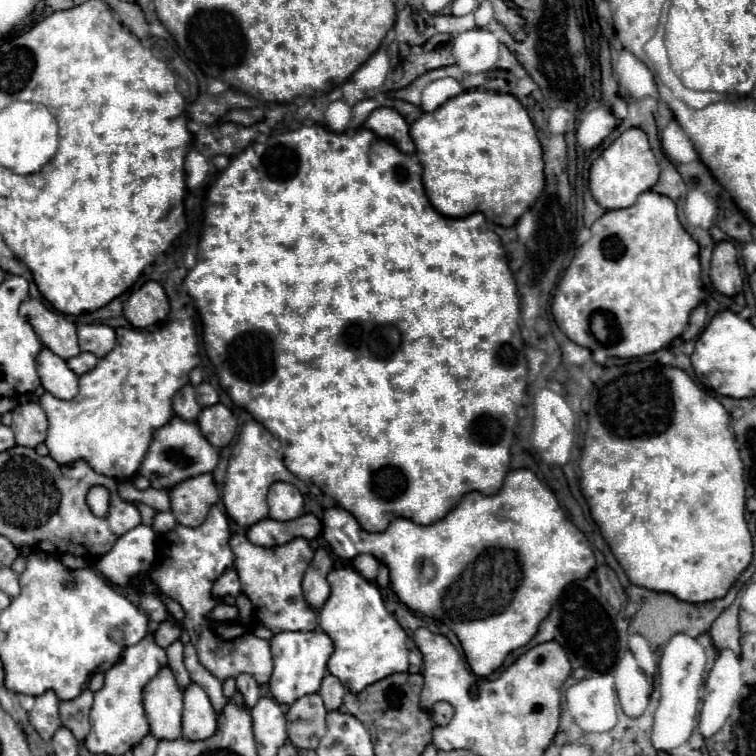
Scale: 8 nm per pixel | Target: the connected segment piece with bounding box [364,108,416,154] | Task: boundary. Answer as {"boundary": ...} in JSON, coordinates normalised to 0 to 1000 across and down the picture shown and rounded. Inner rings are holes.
{"boundary":[[[497,143],[487,153],[481,167],[487,172],[492,172],[497,180],[505,180],[508,185],[516,185],[516,190],[521,190],[532,201],[537,201],[537,204],[550,201],[548,188],[542,185],[542,177],[540,177],[540,164],[529,153],[526,146],[521,146],[521,143]]]}

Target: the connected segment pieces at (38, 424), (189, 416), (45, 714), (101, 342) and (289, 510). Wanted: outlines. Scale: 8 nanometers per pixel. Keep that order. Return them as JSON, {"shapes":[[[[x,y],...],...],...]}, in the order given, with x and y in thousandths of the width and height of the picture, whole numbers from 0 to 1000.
{"shapes":[[[[34,532],[19,540],[19,577],[21,587],[48,593],[61,582],[63,556],[50,532]]],[[[246,508],[241,511],[233,524],[230,524],[230,548],[243,553],[243,556],[251,556],[251,558],[259,558],[262,548],[265,548],[265,537],[259,532],[259,519],[257,519],[257,511],[254,508]]],[[[69,913],[58,915],[56,921],[48,923],[45,937],[37,942],[40,947],[40,958],[48,963],[48,968],[56,974],[56,979],[66,979],[71,974],[71,968],[82,960],[79,950],[77,950],[77,923]]],[[[111,429],[103,431],[103,452],[106,463],[122,466],[124,471],[135,474],[151,460],[151,434],[140,429]]],[[[368,638],[357,643],[354,672],[360,688],[373,688],[373,690],[389,688],[402,677],[402,659],[392,643]]]]}

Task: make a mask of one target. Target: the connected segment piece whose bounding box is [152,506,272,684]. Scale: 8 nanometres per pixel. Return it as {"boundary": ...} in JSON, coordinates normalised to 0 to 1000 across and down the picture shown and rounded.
{"boundary":[[[291,669],[278,672],[275,685],[262,698],[249,698],[235,693],[228,706],[217,706],[217,720],[212,725],[206,754],[201,757],[204,772],[212,778],[214,786],[228,788],[238,796],[246,810],[243,831],[251,841],[251,849],[262,860],[265,876],[288,897],[312,897],[315,892],[331,892],[341,905],[354,905],[360,889],[360,865],[357,849],[336,841],[323,825],[299,825],[299,823],[280,823],[275,815],[278,810],[294,796],[283,794],[280,775],[283,765],[294,759],[294,754],[310,746],[310,733],[302,722],[304,714],[304,696],[302,683]]]}

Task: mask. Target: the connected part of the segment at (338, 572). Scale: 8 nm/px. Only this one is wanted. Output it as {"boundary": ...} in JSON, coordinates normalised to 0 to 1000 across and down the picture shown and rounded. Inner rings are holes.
{"boundary":[[[444,751],[434,759],[434,770],[439,778],[437,791],[431,794],[431,799],[423,804],[423,828],[426,833],[439,844],[442,849],[442,865],[434,873],[434,886],[437,892],[447,894],[447,899],[452,899],[452,905],[463,913],[463,915],[476,915],[484,907],[521,892],[521,889],[537,889],[540,886],[540,857],[537,857],[537,836],[532,833],[532,828],[524,823],[524,817],[511,807],[505,786],[500,780],[497,772],[487,770],[484,765],[479,765],[471,754],[466,751]]]}

